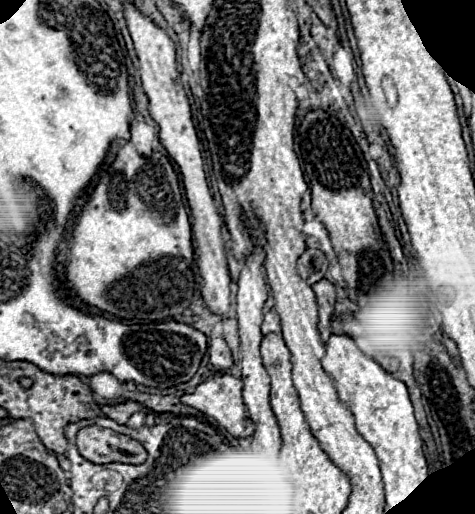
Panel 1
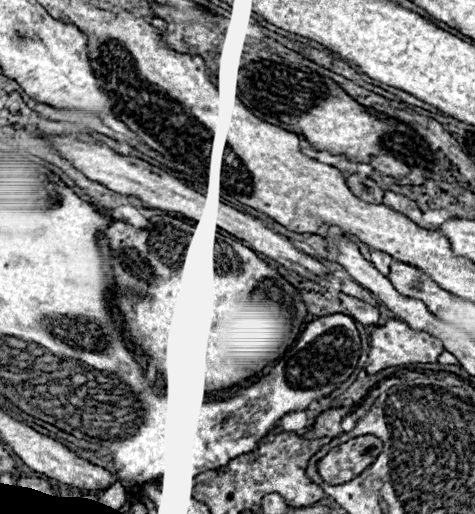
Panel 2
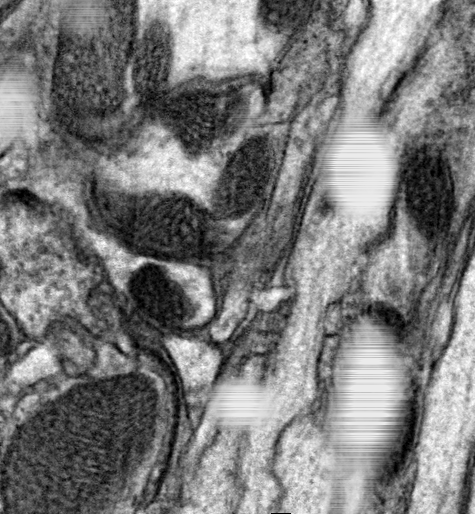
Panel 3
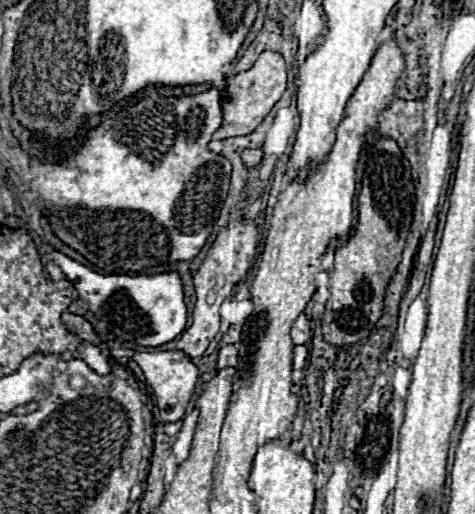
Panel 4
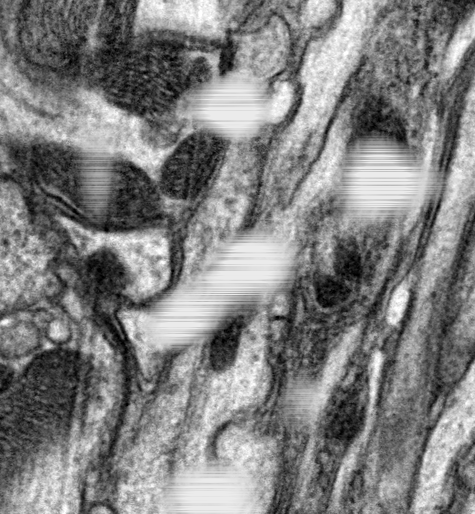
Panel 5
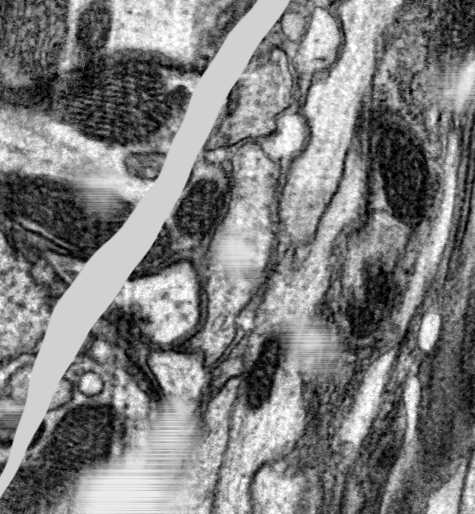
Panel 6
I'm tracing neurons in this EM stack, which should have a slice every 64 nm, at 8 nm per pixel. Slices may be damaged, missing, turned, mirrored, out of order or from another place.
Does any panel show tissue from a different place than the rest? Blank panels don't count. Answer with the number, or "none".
none

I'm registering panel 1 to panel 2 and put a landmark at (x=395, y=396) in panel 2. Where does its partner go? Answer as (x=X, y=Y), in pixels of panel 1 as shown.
(x=183, y=433)

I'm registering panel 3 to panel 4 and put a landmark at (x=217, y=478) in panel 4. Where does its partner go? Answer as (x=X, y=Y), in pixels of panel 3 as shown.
(x=236, y=463)

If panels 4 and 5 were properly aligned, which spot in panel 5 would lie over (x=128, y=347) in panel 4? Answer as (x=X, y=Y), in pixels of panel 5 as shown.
(x=111, y=304)

